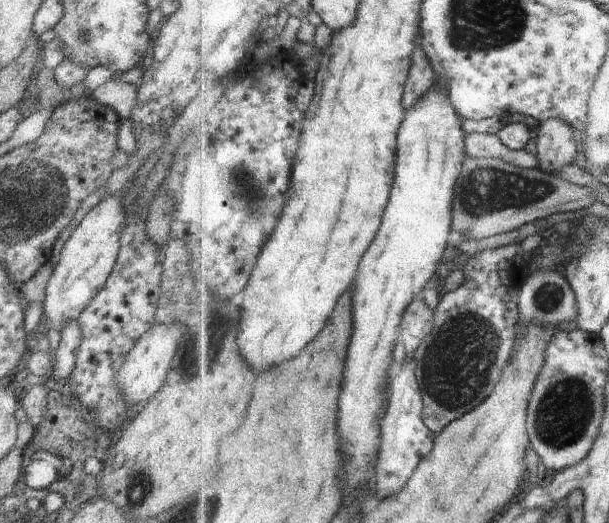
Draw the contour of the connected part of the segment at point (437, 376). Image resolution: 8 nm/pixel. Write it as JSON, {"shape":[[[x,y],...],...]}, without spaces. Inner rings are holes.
{"shape":[[[522,242],[499,248],[488,248],[474,256],[462,258],[466,281],[456,290],[447,293],[436,311],[436,330],[416,350],[418,379],[424,398],[424,419],[432,431],[439,434],[455,420],[465,416],[494,394],[503,371],[516,347],[519,324],[519,294],[530,277],[530,255]]]}

